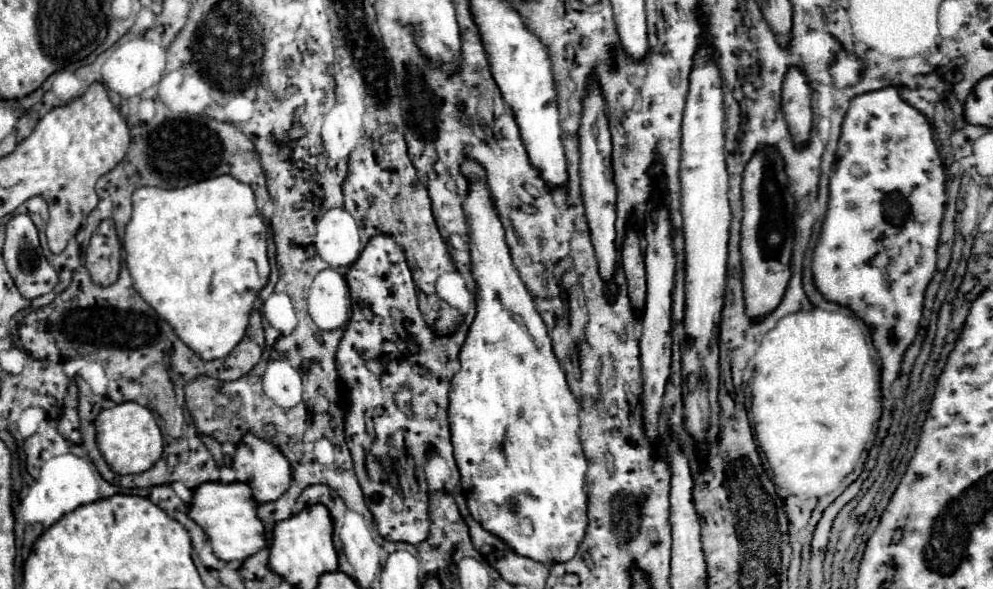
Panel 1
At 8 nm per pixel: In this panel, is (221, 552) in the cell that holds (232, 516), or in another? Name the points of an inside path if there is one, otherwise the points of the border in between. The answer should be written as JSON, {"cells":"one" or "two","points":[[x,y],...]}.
{"cells":"one","points":[[222,551]]}

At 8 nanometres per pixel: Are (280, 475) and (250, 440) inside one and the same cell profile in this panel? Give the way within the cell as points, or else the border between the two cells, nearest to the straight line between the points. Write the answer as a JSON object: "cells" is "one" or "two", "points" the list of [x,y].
{"cells":"one","points":[[259,454]]}

